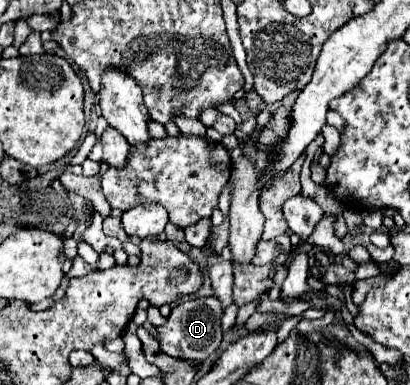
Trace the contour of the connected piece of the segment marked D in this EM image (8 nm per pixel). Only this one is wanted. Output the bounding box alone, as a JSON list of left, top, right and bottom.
[157,296,223,360]

